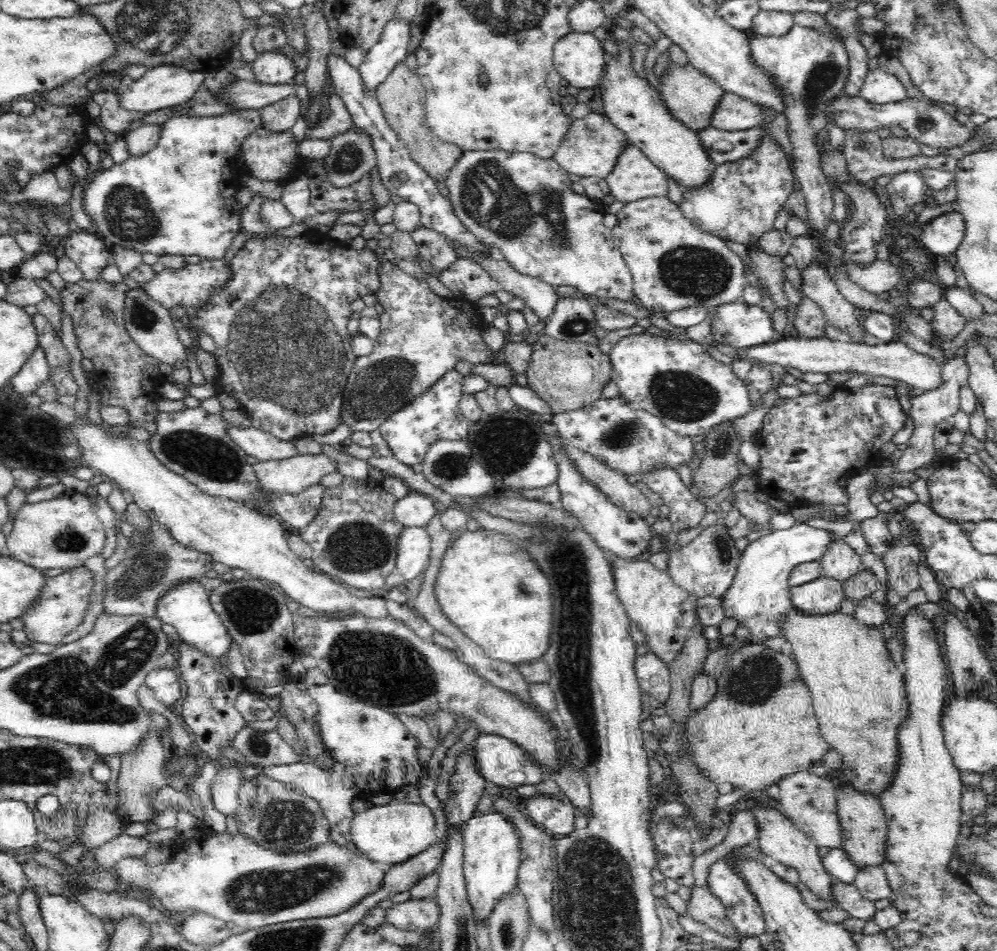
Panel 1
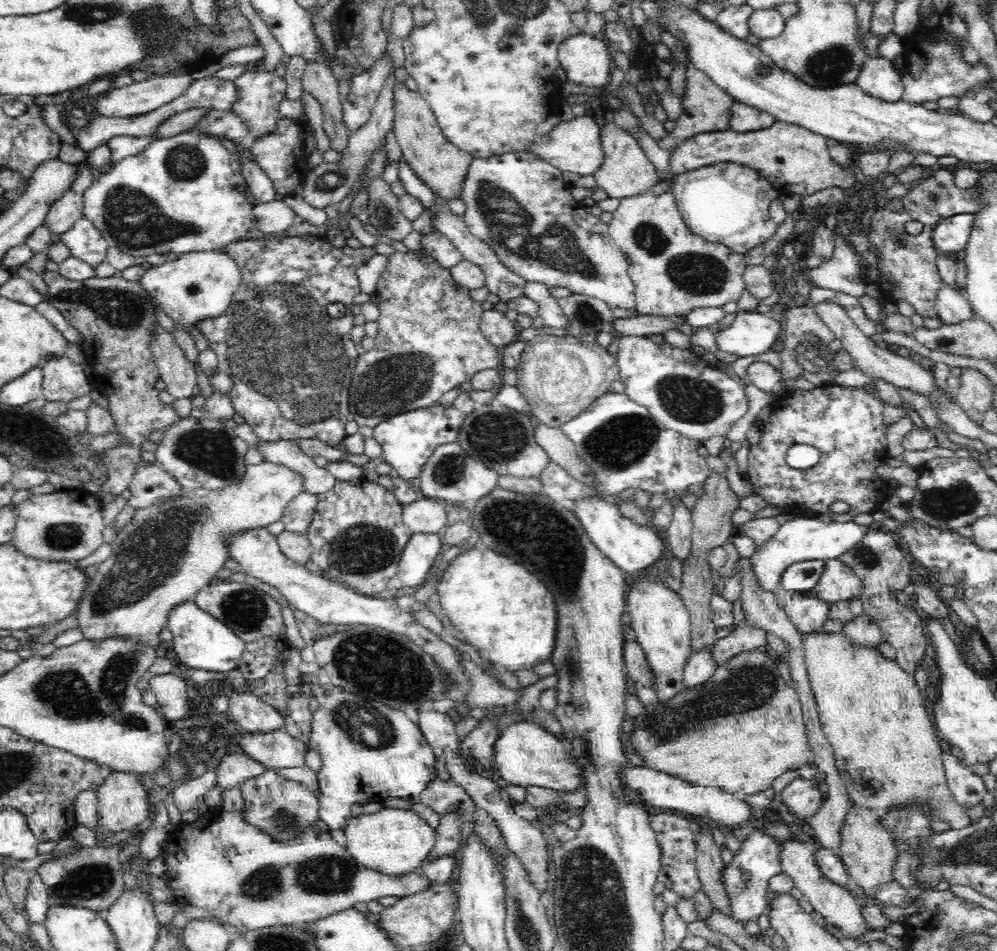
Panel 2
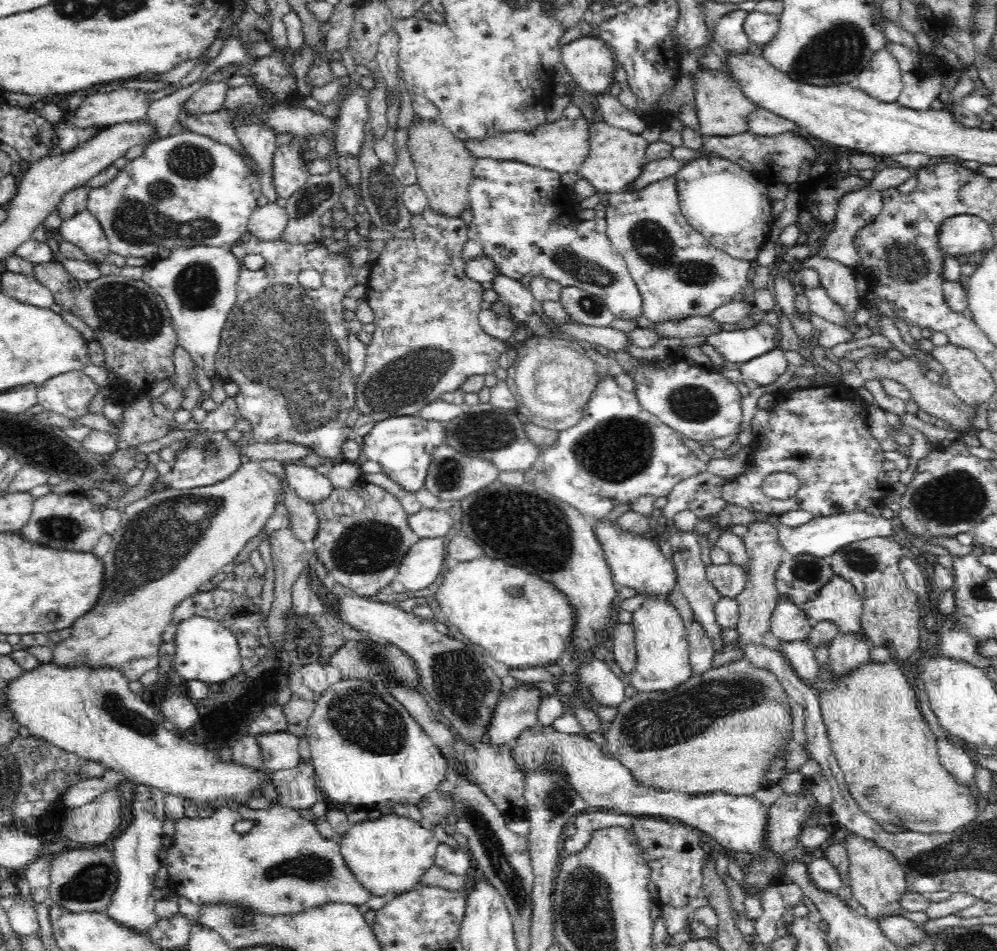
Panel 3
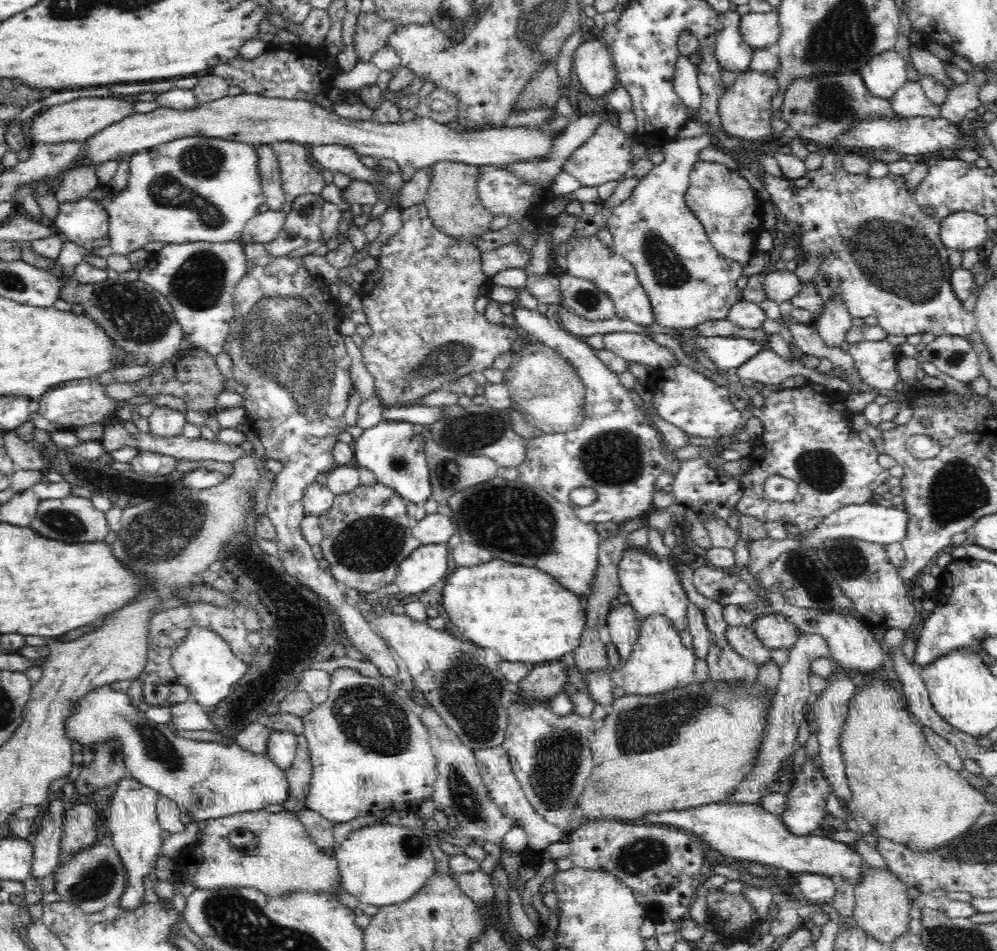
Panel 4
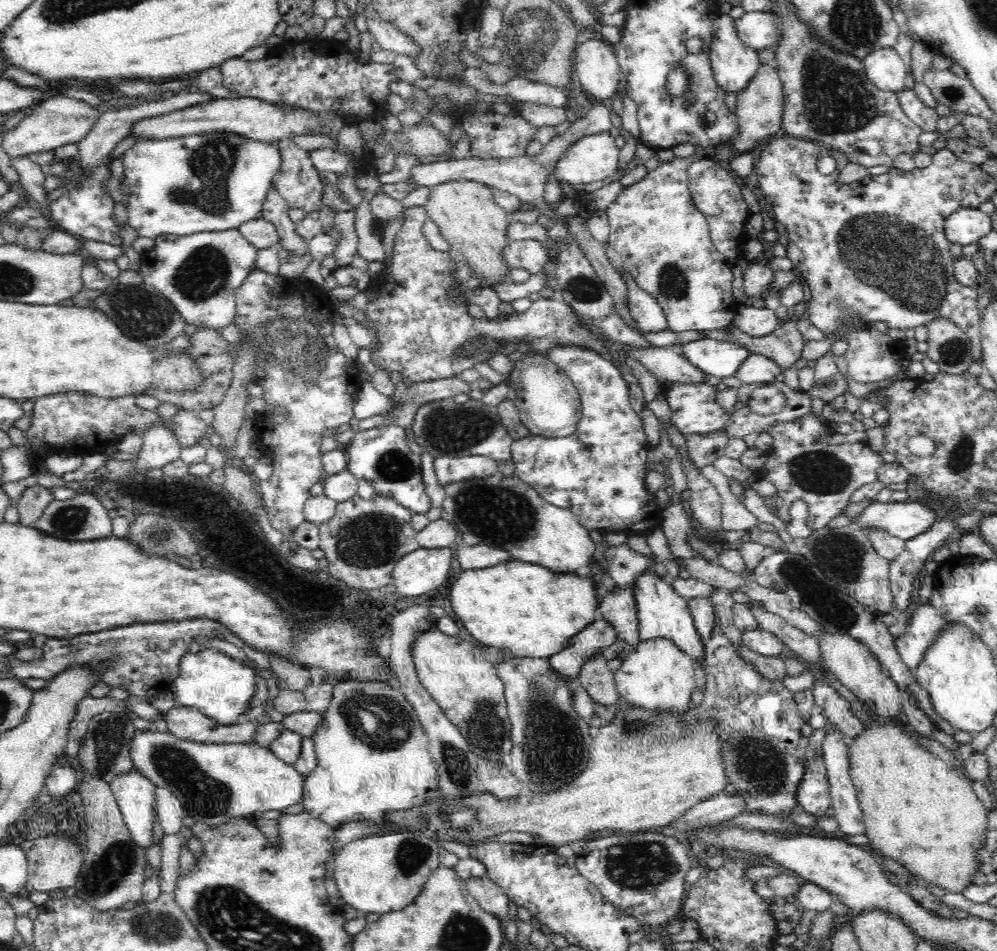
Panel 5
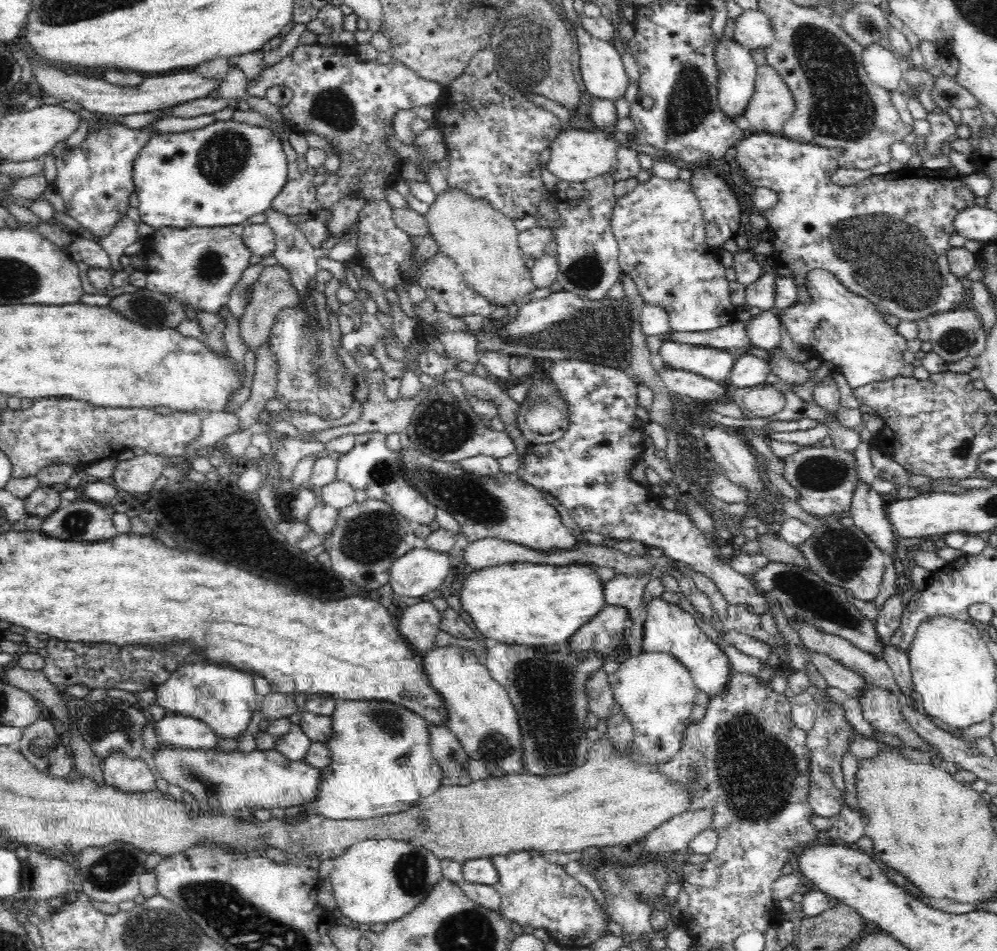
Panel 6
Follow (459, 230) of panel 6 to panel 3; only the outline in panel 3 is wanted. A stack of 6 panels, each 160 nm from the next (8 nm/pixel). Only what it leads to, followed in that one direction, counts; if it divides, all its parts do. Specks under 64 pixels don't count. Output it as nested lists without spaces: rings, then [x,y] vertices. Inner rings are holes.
[[[420,119],[408,130],[408,149],[416,165],[418,186],[425,192],[427,206],[443,218],[468,216],[468,190],[473,179],[475,158],[470,156],[462,142],[440,122]]]

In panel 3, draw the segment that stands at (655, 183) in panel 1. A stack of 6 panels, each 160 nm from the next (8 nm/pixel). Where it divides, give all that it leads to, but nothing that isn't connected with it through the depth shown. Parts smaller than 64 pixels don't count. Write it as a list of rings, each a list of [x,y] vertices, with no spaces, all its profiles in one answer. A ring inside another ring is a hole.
[[[606,121],[590,123],[590,138],[587,139],[587,154],[578,168],[578,173],[586,178],[600,192],[624,192],[626,186],[638,178],[646,160],[649,143],[640,135],[610,126]]]

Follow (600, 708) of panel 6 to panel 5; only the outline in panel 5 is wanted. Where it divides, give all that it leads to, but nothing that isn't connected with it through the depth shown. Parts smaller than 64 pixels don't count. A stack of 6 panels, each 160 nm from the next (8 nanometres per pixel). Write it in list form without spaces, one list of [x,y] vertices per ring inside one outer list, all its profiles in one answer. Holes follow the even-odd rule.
[[[602,651],[597,652],[582,665],[577,681],[588,691],[595,703],[610,708],[621,700],[621,696],[615,687],[613,672],[606,662],[608,660]]]

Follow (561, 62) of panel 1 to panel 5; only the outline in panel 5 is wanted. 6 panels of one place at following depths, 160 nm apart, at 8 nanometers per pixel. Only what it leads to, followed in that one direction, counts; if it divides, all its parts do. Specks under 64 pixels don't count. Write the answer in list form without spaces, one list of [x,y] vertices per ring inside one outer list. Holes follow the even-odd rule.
[[[592,35],[580,44],[575,54],[580,84],[602,102],[609,102],[624,84],[621,65],[610,47],[611,44]]]

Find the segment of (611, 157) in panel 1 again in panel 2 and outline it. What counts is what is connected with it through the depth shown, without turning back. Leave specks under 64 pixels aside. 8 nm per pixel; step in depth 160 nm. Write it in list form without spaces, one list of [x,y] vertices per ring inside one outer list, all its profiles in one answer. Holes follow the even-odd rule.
[[[584,115],[568,121],[560,120],[552,130],[528,143],[525,152],[554,165],[562,172],[574,172],[580,176],[594,175],[603,160],[602,149],[599,146],[600,128],[600,124],[592,116]]]

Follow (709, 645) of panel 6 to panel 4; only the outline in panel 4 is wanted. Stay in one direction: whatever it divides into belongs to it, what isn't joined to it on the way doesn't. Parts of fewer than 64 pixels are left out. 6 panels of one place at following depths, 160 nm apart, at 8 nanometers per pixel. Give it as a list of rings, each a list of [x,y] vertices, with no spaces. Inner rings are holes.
[[[628,547],[619,562],[618,576],[621,591],[628,595],[630,604],[640,618],[662,616],[666,617],[671,628],[678,632],[687,628],[686,613],[689,598],[669,557],[659,558],[651,551]]]

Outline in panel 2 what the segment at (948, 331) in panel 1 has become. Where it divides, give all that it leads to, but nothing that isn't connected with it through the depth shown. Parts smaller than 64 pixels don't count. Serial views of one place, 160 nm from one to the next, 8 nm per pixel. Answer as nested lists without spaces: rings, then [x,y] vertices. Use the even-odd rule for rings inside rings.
[[[943,286],[937,294],[936,308],[942,322],[946,323],[946,325],[965,322],[974,314],[964,290],[956,286]]]

